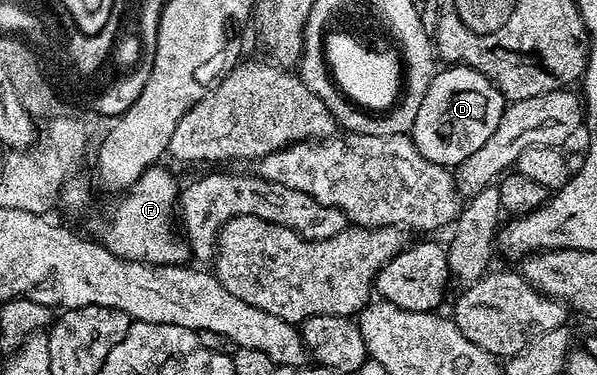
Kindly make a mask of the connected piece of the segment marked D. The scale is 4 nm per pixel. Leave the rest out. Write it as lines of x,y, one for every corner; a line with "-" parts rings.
447,65
436,70
431,78
425,97
421,97
421,109
417,109
417,121
413,121
413,129
409,134
415,140
417,149
425,157
429,157
429,161
454,169
461,161
465,161
465,157
473,157
473,152
481,149
481,145
485,145
485,141
493,137
493,129
497,129
501,122
504,106
503,95
493,85
493,81
489,81
489,77
477,73
477,69
472,67

